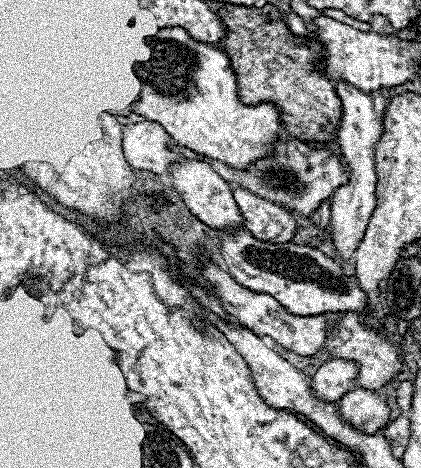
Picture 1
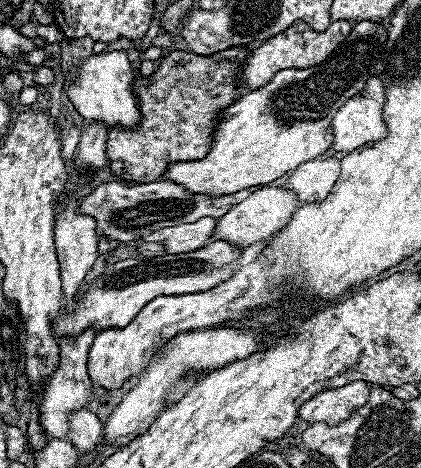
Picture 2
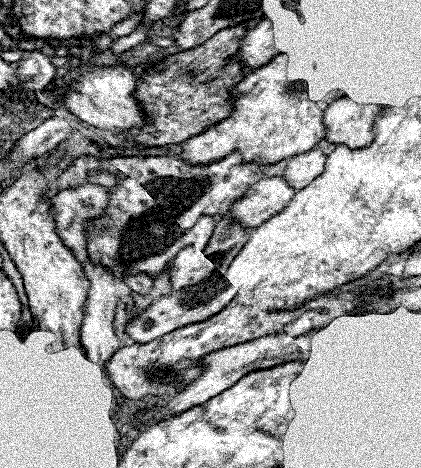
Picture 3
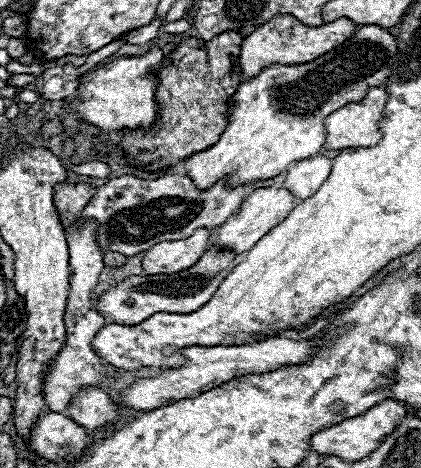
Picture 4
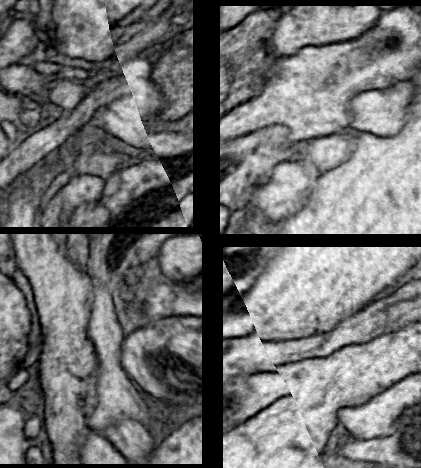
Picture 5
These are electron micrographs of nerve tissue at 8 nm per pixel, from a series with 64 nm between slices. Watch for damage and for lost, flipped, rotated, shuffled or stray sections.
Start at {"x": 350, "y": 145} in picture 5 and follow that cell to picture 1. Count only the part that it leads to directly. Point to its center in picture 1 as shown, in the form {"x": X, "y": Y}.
{"x": 147, "y": 146}

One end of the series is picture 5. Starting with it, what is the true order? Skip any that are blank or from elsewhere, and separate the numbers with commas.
5, 3, 4, 2, 1

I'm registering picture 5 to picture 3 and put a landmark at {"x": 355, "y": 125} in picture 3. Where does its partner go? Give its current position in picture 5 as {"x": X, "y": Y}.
{"x": 379, "y": 114}

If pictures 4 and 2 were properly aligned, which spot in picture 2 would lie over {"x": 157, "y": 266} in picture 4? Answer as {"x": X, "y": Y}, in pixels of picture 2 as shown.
{"x": 160, "y": 251}

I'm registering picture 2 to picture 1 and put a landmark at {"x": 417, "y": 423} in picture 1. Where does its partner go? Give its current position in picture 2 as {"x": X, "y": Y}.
{"x": 1, "y": 467}

